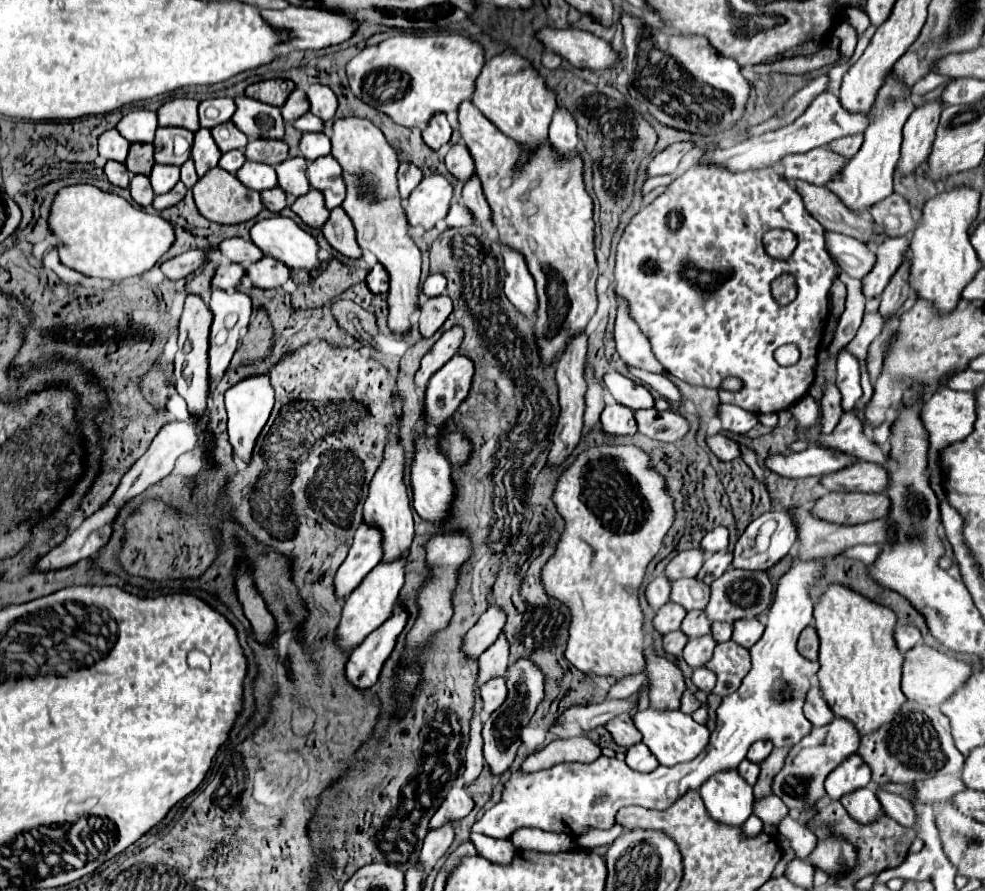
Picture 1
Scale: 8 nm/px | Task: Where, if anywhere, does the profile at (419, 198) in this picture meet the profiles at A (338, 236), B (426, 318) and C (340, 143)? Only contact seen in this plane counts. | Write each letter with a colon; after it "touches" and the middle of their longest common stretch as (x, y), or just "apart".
A: apart
B: apart
C: touches (406, 216)

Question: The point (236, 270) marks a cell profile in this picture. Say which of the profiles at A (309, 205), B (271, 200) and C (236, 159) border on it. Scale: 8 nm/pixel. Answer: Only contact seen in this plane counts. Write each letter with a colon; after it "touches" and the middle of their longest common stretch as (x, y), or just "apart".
A: apart
B: apart
C: apart

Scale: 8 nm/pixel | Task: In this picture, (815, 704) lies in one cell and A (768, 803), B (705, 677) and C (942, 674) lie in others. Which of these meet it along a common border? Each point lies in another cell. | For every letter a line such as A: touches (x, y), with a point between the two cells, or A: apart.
A: apart
B: apart
C: apart

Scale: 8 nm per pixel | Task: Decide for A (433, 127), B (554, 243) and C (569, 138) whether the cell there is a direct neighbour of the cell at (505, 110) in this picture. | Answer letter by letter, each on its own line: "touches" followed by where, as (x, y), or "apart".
A: apart
B: touches (496, 125)
C: touches (550, 122)

